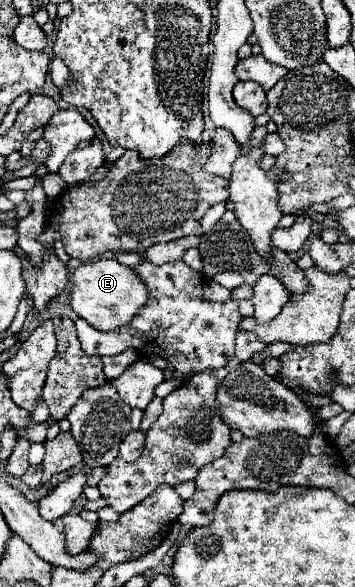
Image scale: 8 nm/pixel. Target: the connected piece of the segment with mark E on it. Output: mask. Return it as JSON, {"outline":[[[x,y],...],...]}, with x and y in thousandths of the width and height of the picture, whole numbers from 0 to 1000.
{"outline":[[[324,440],[239,446],[206,463],[200,525],[273,562],[330,562],[358,555],[392,525],[420,511],[414,484],[380,467],[369,453],[335,450]]]}

